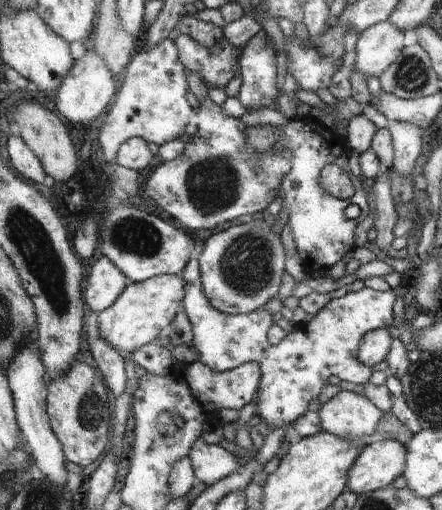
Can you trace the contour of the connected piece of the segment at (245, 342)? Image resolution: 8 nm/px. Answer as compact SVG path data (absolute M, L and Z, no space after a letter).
M194 256L184 270L186 281L186 311L192 324L192 346L202 361L218 373L237 368L246 362L256 362L261 367L261 386L257 392L256 412L269 429L293 424L308 411L320 389L327 384L330 375L348 383L363 385L370 377L370 367L356 359L358 342L365 333L383 326L392 325L392 303L396 294L391 290L378 291L362 288L347 292L339 298L332 298L303 326L295 326L291 334L278 345L268 343L266 333L275 317L268 309L258 309L250 315L232 316L218 311L206 297L202 283L201 265Z

